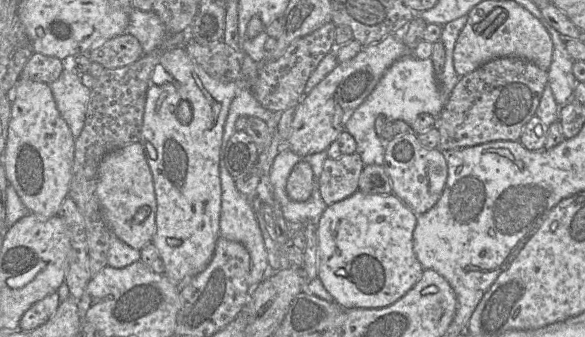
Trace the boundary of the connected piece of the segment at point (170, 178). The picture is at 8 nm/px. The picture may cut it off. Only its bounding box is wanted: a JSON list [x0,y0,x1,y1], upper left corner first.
[140,46,238,287]

